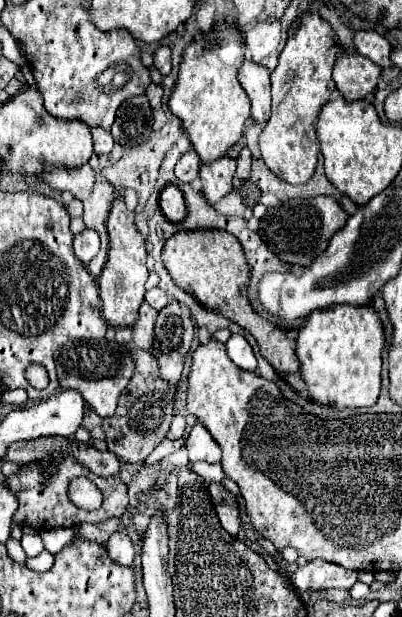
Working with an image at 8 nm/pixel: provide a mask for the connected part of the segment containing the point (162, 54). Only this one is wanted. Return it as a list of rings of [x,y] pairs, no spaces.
[[[160,46],[156,52],[154,52],[154,66],[160,70],[162,76],[168,76],[170,74],[170,48],[168,46]]]

